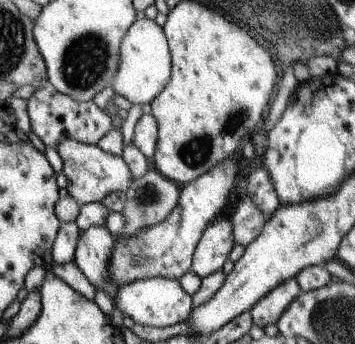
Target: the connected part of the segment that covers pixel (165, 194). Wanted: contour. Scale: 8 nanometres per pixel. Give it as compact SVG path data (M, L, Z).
M152 168L141 178L132 181L124 191L125 204L119 212L125 218L125 226L114 240L129 238L143 228L165 220L177 205L179 192L180 187L176 183L163 178Z

